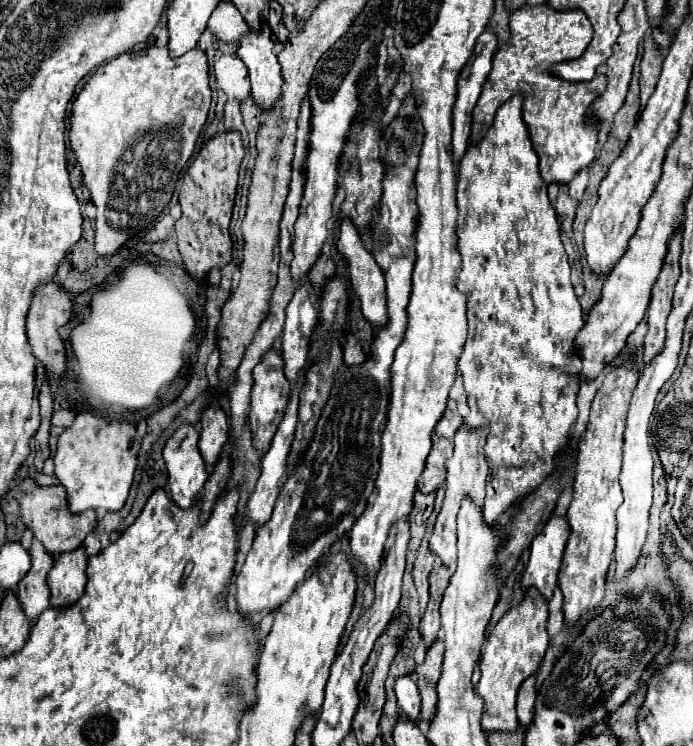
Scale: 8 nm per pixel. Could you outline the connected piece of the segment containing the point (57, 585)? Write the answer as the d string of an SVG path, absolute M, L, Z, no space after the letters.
M83 546L73 552L63 552L55 558L53 568L47 574L47 586L51 590L51 606L67 608L85 594L87 556Z

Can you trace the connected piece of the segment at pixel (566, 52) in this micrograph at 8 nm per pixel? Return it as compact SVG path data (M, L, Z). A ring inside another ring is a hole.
M549 4L523 6L511 14L511 40L493 56L493 70L483 84L483 92L473 110L471 142L483 138L483 118L493 118L495 110L513 94L525 94L523 120L529 128L533 148L539 156L541 178L551 184L567 184L573 176L595 160L599 122L587 118L595 98L607 86L607 76L599 74L591 82L569 82L551 74L551 66L575 60L593 38L591 22L581 8L555 10Z

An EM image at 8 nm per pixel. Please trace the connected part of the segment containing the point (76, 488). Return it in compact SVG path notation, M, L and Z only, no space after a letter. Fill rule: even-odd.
M83 412L77 414L73 426L69 426L57 442L55 452L55 476L67 488L67 500L71 512L85 510L119 510L123 508L133 476L137 470L137 456L141 440L137 438L137 426L133 422L107 420L103 416Z

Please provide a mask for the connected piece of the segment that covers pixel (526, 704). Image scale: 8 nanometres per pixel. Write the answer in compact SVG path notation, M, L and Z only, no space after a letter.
M529 676L517 694L517 718L523 726L527 726L533 718L533 706L535 706L535 676Z

